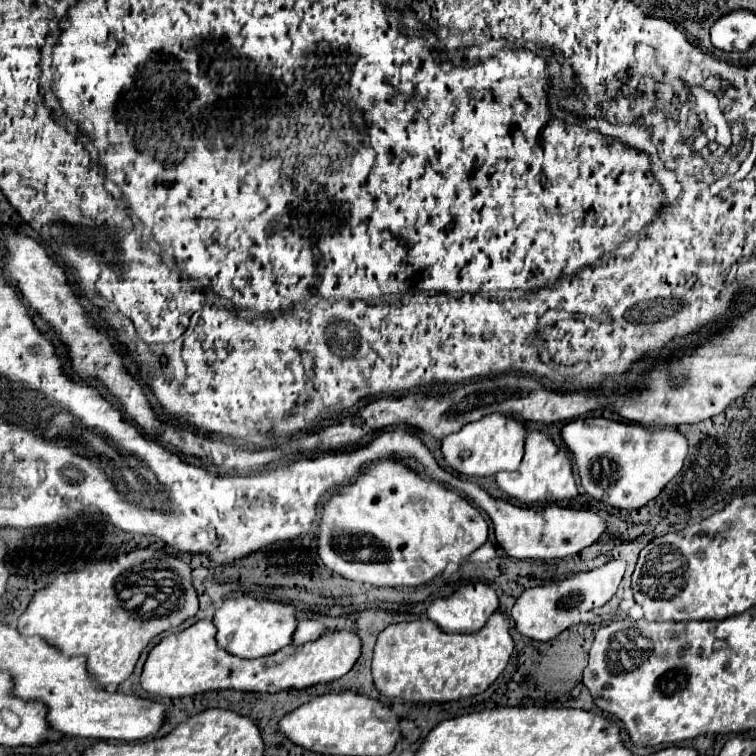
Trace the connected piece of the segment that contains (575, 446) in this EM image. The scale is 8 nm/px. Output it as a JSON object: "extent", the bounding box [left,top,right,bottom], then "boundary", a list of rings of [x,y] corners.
{"extent":[561,417,689,509],"boundary":[[[585,417],[567,423],[561,431],[575,457],[583,489],[597,501],[619,509],[641,509],[681,471],[689,445],[677,429],[649,429],[635,423],[617,423],[603,417]]]}

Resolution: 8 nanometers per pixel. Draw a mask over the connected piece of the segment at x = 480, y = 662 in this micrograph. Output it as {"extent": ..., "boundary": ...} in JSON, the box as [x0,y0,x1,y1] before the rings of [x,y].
{"extent":[373,607,513,703],"boundary":[[[501,607],[489,623],[473,635],[453,635],[441,631],[433,621],[395,623],[377,637],[373,655],[373,681],[381,695],[401,697],[413,703],[445,703],[483,693],[505,669],[513,653],[509,617]]]}

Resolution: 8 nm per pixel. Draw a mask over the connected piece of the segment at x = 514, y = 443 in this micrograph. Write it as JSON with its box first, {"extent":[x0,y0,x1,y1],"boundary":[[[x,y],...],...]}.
{"extent":[441,415,525,477],"boundary":[[[485,415],[479,421],[465,425],[457,435],[447,435],[443,439],[441,451],[451,469],[461,475],[489,477],[499,471],[515,471],[523,459],[525,425],[511,415]]]}

